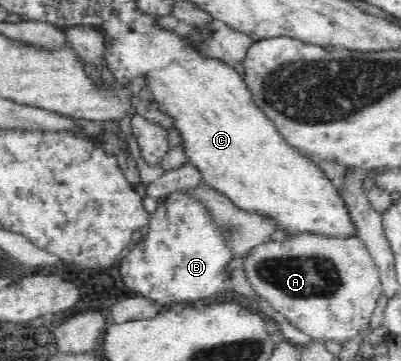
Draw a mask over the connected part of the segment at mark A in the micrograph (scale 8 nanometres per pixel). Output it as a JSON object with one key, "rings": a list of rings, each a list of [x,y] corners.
{"rings":[[[301,231],[287,235],[283,241],[267,241],[257,245],[243,263],[247,280],[257,295],[288,321],[309,335],[311,341],[336,340],[340,344],[368,333],[369,322],[376,303],[382,295],[378,267],[369,254],[366,244],[357,235],[321,235],[317,231]]]}

